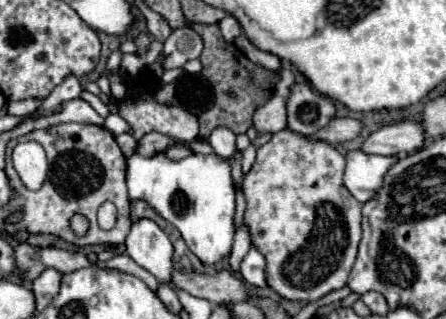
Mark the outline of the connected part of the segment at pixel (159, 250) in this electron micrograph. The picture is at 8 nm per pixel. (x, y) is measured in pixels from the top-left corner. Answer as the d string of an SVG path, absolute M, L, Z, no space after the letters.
M143 218L135 222L125 238L125 248L127 254L161 284L177 290L177 286L173 286L173 244L153 220Z

